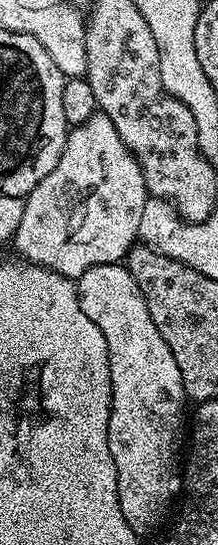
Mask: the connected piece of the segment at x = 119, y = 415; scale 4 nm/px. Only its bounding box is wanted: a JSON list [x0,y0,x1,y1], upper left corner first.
[76,262,188,528]

